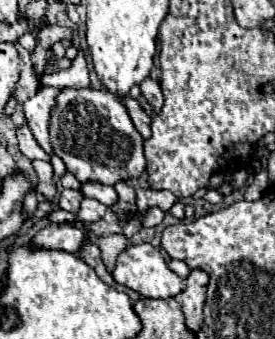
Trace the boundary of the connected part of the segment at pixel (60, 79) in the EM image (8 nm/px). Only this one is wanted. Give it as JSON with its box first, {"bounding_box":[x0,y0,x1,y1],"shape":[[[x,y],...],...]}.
{"bounding_box":[38,49,90,89],"shape":[[[80,49],[78,57],[72,61],[72,67],[56,73],[44,74],[38,88],[74,87],[74,89],[80,89],[80,87],[88,87],[88,85],[90,85],[90,73],[86,67],[86,55]]]}

